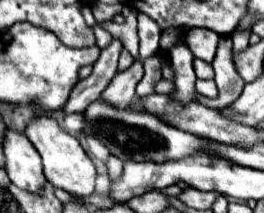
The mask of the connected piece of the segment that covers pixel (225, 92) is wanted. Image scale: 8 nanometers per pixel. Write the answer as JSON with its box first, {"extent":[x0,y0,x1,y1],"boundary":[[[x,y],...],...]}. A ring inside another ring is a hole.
{"extent":[205,36,245,108],"boundary":[[[221,36],[217,56],[213,60],[213,70],[215,70],[215,82],[217,82],[219,96],[213,98],[213,100],[207,98],[205,106],[209,106],[209,108],[231,106],[231,102],[235,102],[235,98],[239,98],[239,94],[242,93],[245,86],[239,72],[235,70],[231,46],[233,46],[231,36]]]}

